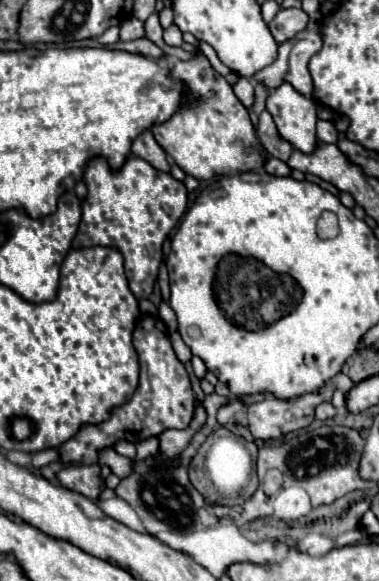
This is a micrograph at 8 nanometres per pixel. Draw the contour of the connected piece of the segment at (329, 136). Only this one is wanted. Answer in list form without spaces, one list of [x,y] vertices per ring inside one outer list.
[[[318,120],[316,136],[320,142],[326,142],[326,144],[336,144],[340,140],[340,134],[338,134],[334,122],[330,122],[330,120]]]

